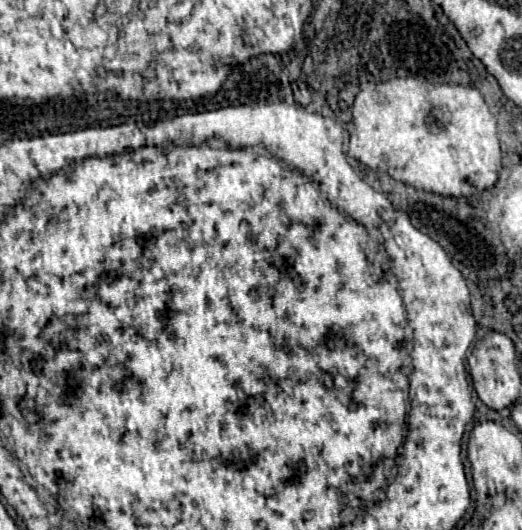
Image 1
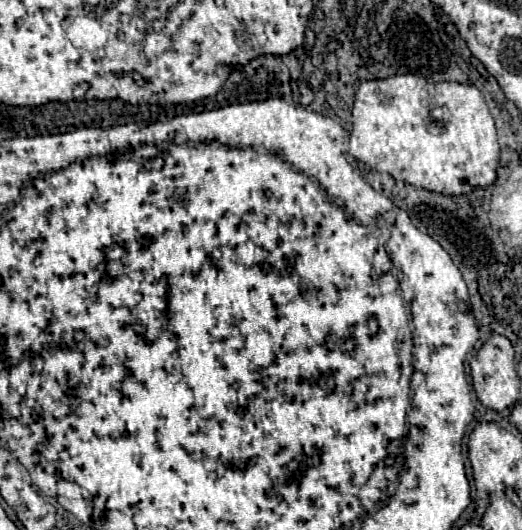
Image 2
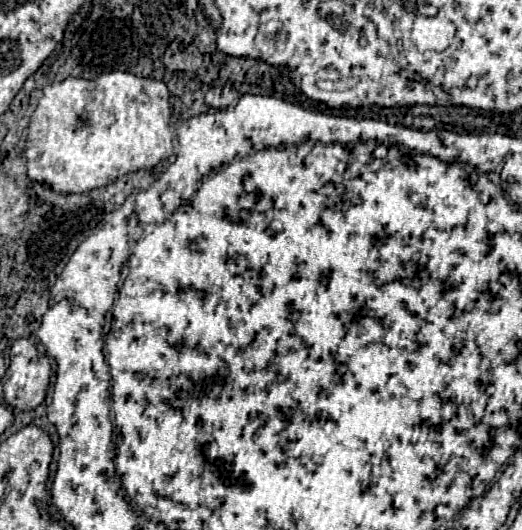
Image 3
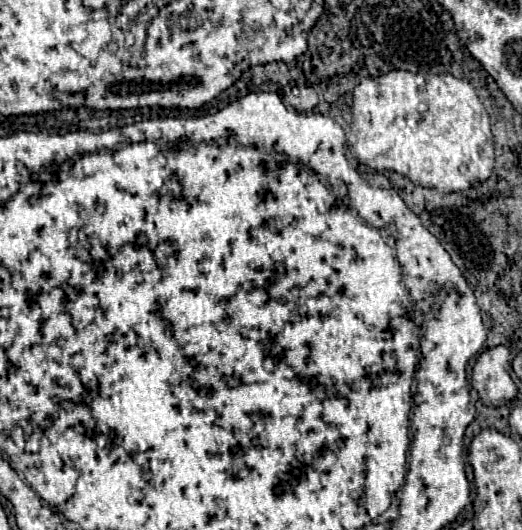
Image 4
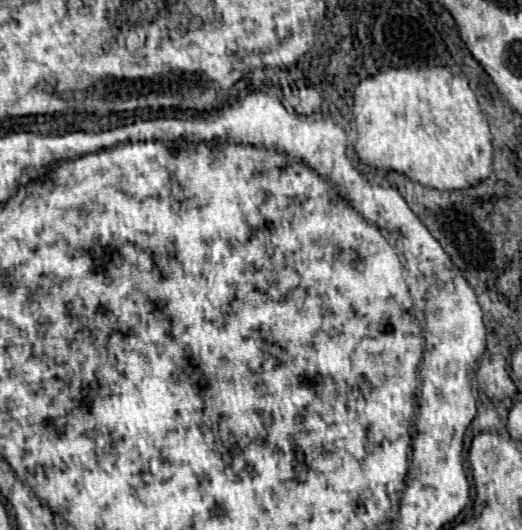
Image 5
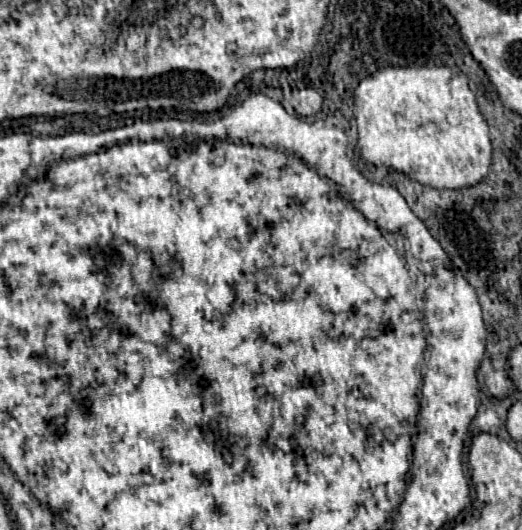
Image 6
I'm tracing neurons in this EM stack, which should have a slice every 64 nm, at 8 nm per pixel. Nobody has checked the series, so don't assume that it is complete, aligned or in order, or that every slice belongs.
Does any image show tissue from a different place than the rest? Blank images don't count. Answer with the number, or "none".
none

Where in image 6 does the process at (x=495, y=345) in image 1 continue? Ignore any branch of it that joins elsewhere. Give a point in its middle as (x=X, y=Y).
(x=496, y=382)

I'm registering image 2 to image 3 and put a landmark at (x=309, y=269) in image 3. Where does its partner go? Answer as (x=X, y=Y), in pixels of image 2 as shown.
(x=212, y=269)

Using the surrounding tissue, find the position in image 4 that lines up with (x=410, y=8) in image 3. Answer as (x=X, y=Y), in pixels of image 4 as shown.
(x=111, y=8)

